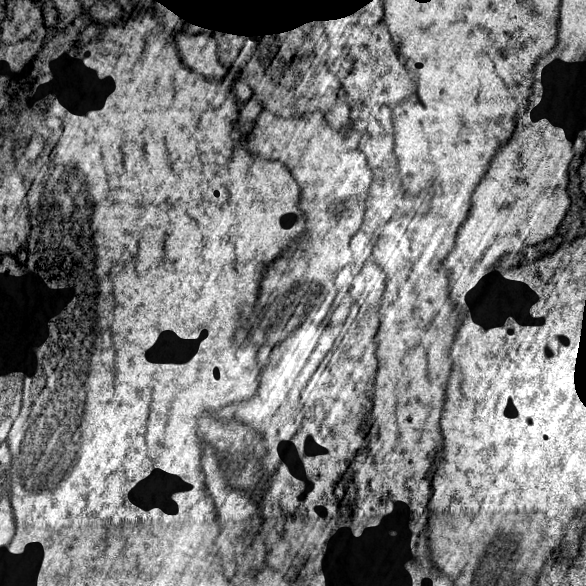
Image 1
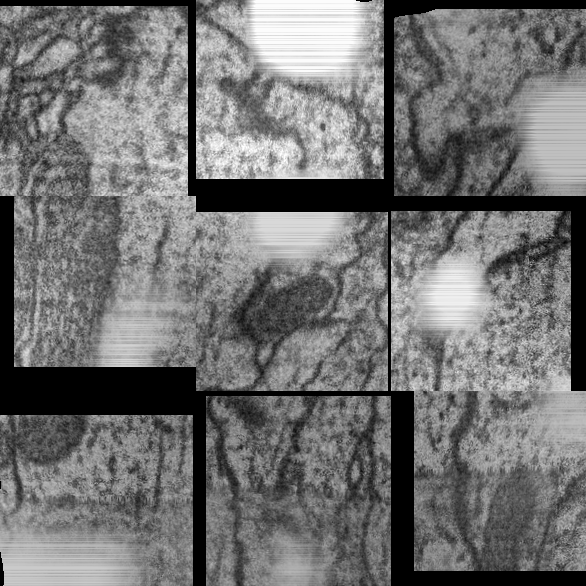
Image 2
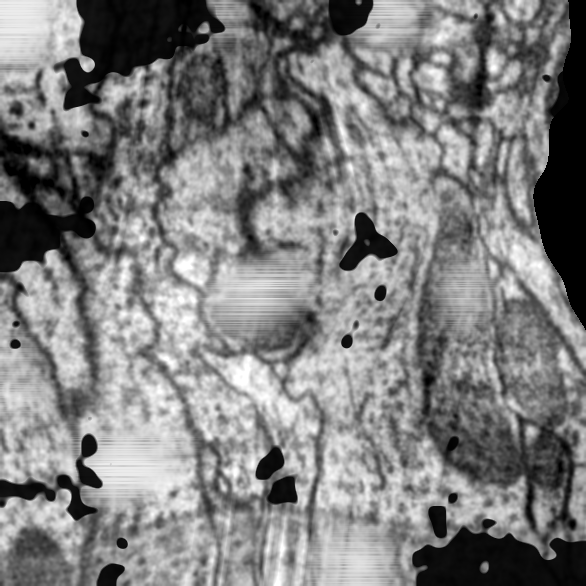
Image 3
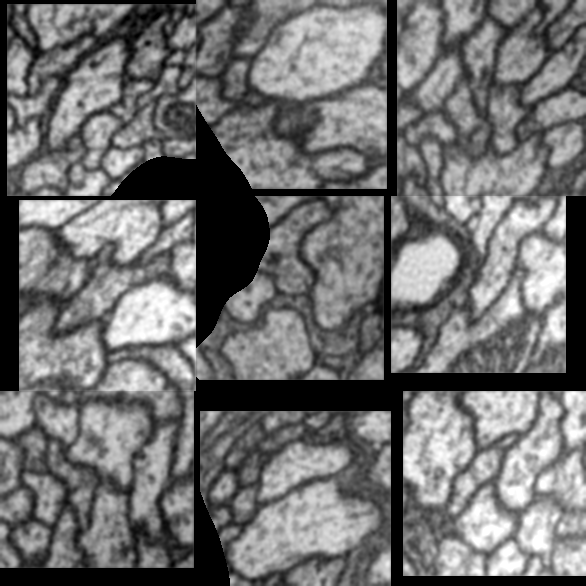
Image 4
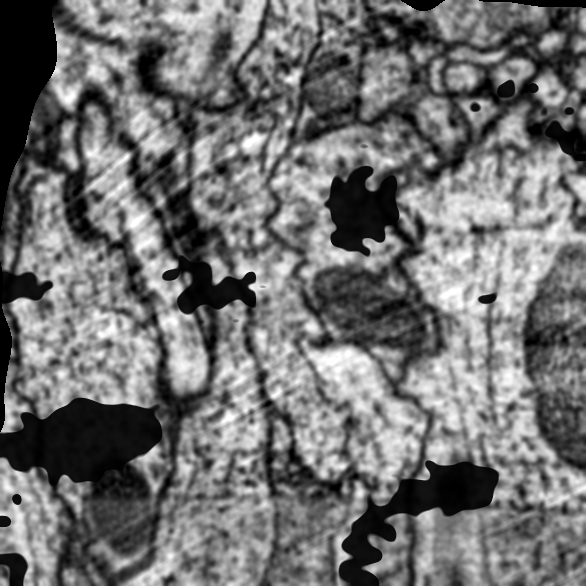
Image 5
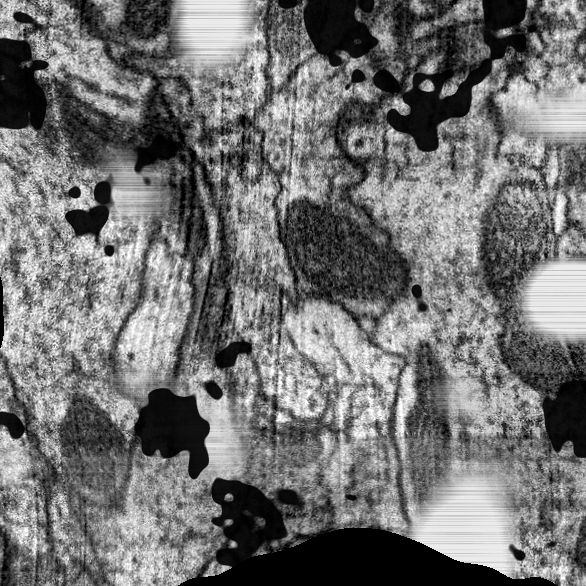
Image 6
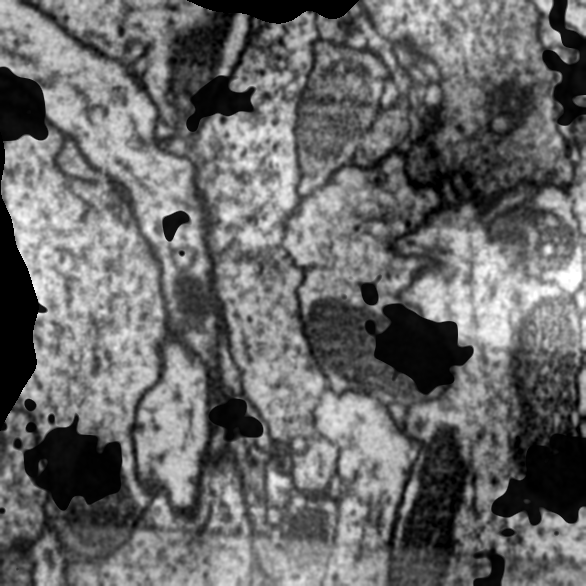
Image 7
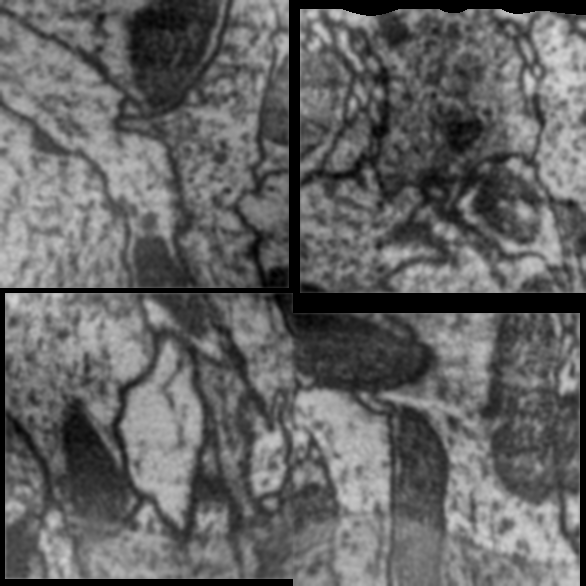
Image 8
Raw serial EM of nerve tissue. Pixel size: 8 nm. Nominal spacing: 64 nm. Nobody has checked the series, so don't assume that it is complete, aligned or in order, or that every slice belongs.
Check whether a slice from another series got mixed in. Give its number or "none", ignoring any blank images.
4

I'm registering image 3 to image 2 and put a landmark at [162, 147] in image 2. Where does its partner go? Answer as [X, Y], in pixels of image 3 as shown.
[378, 181]

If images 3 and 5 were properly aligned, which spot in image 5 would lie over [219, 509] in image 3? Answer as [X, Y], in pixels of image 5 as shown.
[285, 494]

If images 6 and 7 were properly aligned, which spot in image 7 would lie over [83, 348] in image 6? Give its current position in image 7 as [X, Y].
[107, 415]

